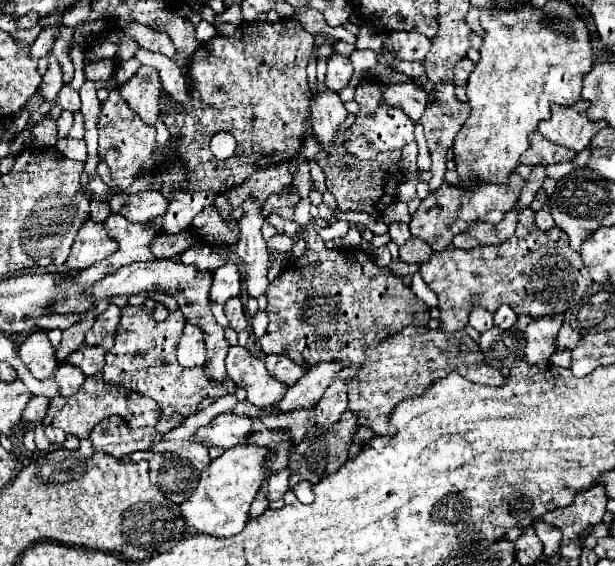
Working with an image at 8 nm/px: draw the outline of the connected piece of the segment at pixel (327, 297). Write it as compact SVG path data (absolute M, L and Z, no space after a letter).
M313 225L303 227L299 233L303 233L307 241L305 253L293 261L287 261L285 269L267 291L269 327L261 337L261 349L265 353L291 355L295 361L307 363L309 367L321 361L343 361L351 367L355 363L363 363L365 349L375 347L375 343L381 343L387 335L401 331L407 325L421 327L429 321L429 307L407 285L403 285L399 277L389 273L387 267L375 265L365 251L327 249L325 241L313 231Z

